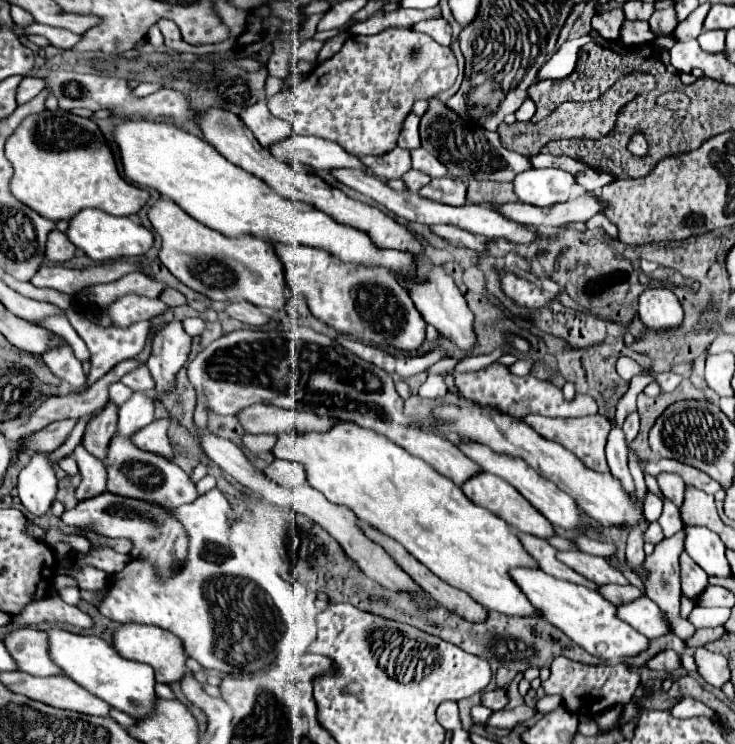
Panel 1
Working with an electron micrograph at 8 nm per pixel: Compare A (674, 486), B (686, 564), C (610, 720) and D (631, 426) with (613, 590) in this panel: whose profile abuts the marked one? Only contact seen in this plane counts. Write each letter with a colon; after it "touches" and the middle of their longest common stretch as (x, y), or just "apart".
A: apart
B: apart
C: apart
D: apart

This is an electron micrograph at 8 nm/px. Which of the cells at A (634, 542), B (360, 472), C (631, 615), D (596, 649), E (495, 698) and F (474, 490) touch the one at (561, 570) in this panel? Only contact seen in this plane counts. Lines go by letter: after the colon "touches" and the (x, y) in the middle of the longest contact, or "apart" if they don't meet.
A: apart
B: touches (528, 552)
C: apart
D: touches (567, 581)
E: apart
F: touches (532, 535)

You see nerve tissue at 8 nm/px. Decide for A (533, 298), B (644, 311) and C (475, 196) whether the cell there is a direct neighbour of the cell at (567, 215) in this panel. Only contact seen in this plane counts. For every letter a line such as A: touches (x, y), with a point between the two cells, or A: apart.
A: apart
B: apart
C: touches (502, 204)

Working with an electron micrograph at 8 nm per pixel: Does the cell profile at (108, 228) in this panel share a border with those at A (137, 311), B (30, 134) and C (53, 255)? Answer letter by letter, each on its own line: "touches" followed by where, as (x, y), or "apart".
A: apart
B: touches (101, 209)
C: touches (70, 241)

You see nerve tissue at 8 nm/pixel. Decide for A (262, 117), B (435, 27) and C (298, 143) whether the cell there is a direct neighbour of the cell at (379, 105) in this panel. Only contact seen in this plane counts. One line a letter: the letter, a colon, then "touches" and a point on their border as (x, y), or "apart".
A: touches (279, 117)
B: touches (430, 37)
C: touches (330, 140)

